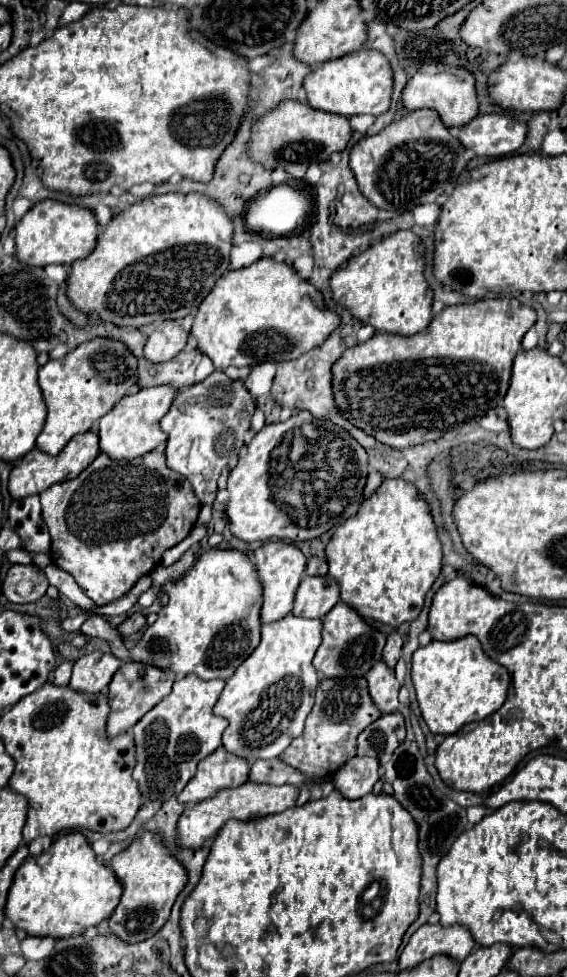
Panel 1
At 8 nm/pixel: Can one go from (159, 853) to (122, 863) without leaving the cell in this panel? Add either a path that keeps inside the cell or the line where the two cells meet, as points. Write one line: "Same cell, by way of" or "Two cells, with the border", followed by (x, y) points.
Same cell, by way of (148, 870)

